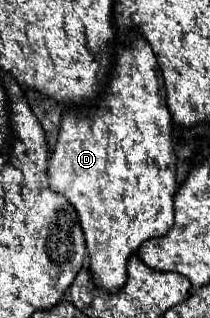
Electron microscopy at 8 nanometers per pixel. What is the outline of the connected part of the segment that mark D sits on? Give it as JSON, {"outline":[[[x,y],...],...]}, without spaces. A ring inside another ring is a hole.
{"outline":[[[130,34],[128,44],[116,46],[116,62],[108,88],[88,110],[68,110],[62,118],[58,142],[48,166],[50,186],[62,194],[78,212],[86,236],[90,276],[100,290],[116,294],[126,284],[128,258],[150,238],[162,236],[174,224],[176,154],[172,148],[172,118],[166,106],[162,70],[140,34]]]}

